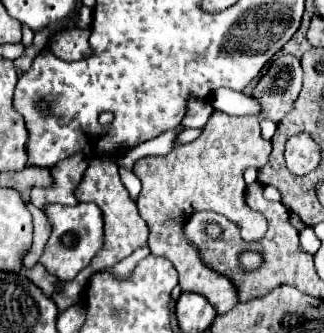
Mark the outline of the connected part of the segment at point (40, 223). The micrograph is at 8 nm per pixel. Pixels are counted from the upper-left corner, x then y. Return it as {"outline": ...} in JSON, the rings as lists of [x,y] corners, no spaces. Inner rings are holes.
{"outline":[[[30,201],[26,204],[27,209],[33,216],[34,232],[31,252],[23,259],[23,267],[25,269],[31,268],[38,262],[51,233],[51,225],[43,211],[33,206]]]}

